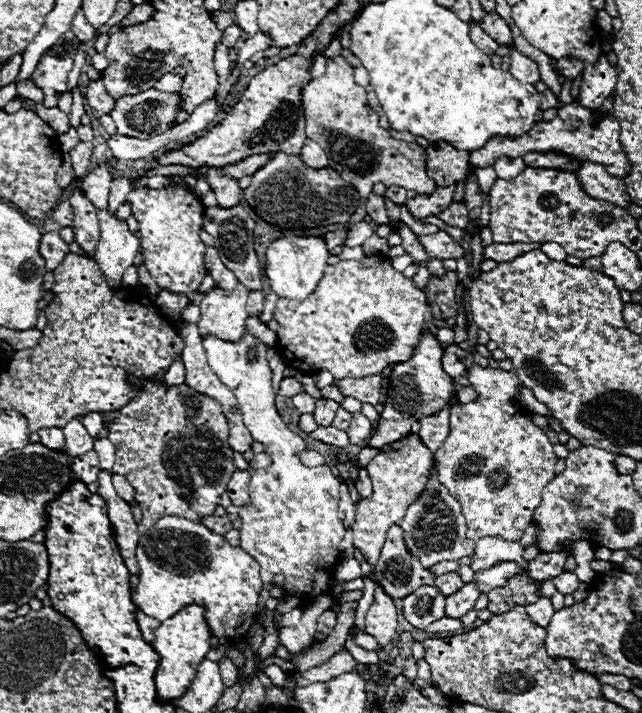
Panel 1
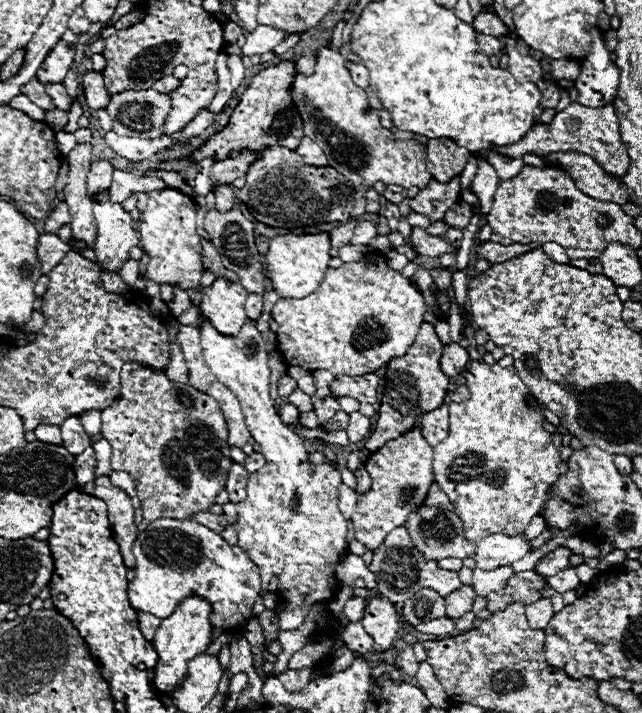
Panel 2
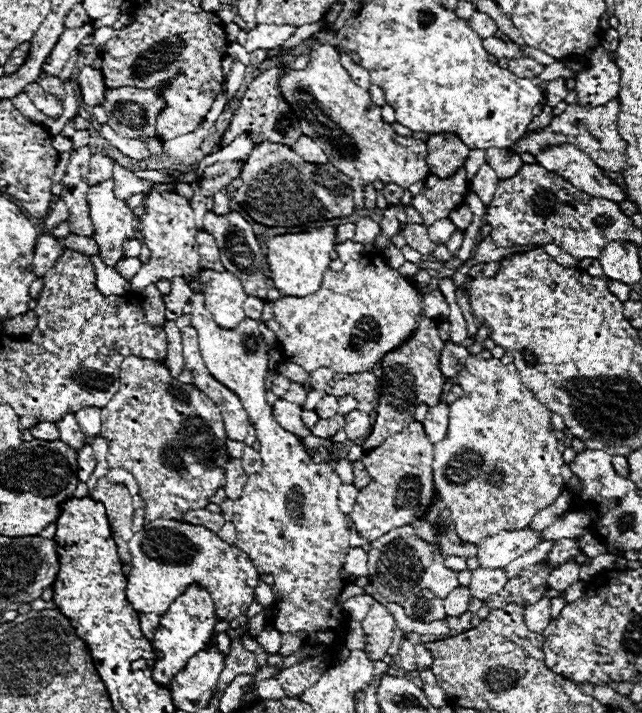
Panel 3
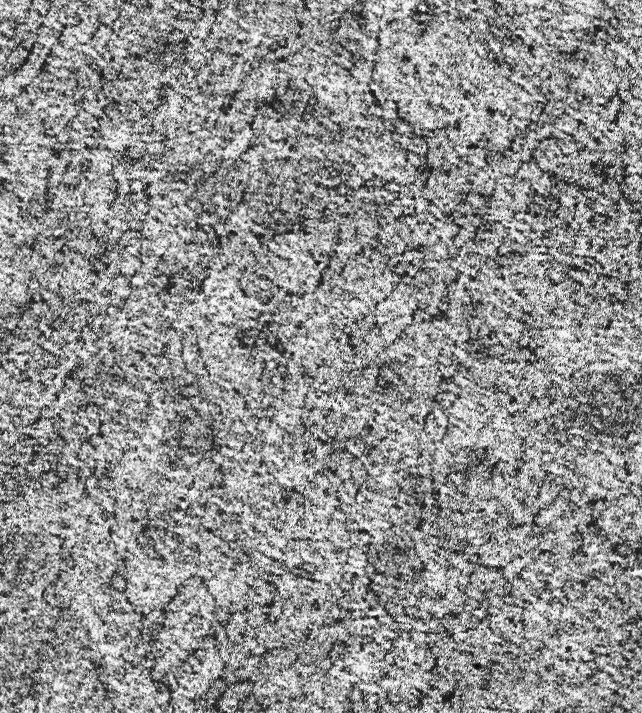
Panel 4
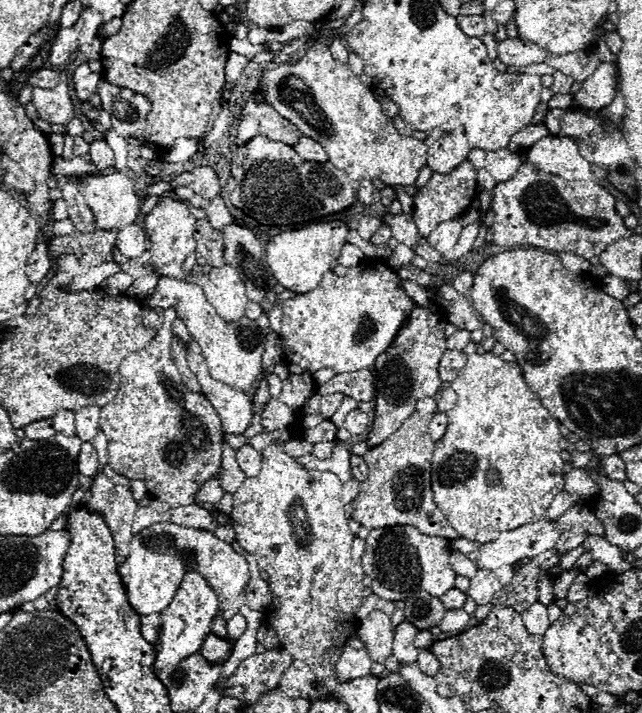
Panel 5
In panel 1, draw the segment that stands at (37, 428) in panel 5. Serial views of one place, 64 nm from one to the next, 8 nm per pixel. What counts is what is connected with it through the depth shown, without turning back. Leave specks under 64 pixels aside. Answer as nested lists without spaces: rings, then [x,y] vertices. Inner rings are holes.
[[[44,428],[44,430],[38,430],[38,436],[40,436],[40,442],[50,448],[50,450],[58,450],[58,452],[66,452],[66,440],[64,440],[64,434],[60,428]]]

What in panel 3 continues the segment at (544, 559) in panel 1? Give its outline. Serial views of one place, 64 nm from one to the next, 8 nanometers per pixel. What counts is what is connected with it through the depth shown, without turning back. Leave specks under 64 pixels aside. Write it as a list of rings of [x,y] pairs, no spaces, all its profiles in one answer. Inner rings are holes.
[[[562,538],[562,540],[556,540],[554,548],[548,552],[546,562],[548,562],[552,568],[556,568],[556,566],[560,566],[562,562],[568,562],[568,560],[572,560],[572,558],[578,556],[578,554],[580,554],[580,548],[576,546],[576,540]]]

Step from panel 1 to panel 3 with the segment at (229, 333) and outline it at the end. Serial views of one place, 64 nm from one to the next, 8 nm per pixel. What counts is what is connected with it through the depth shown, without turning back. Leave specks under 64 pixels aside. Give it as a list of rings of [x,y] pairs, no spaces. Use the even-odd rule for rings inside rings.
[[[216,272],[214,278],[206,282],[204,306],[220,328],[232,330],[246,318],[242,308],[246,296],[240,280],[232,272]]]

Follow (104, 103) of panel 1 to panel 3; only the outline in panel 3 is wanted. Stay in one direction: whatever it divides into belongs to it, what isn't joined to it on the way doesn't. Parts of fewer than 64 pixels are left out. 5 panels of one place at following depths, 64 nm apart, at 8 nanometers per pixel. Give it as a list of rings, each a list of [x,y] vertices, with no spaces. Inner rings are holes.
[[[84,66],[78,74],[78,84],[80,84],[80,92],[82,92],[82,102],[86,106],[98,106],[104,104],[104,76],[100,70],[92,68],[92,66]]]

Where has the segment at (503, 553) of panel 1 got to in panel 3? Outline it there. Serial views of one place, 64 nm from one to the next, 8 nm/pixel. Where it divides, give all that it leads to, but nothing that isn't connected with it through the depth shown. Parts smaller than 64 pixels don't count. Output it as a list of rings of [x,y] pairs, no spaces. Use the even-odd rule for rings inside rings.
[[[530,528],[498,532],[478,544],[476,558],[482,568],[506,568],[512,560],[536,548],[540,544],[538,536],[540,532],[534,532]]]

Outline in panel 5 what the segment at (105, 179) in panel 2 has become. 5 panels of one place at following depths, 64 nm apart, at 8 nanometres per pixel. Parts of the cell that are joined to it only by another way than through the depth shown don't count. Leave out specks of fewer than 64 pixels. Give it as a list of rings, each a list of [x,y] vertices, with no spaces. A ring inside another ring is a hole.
[[[94,140],[90,144],[90,162],[96,166],[96,170],[104,170],[108,166],[114,166],[114,154],[106,140]]]

